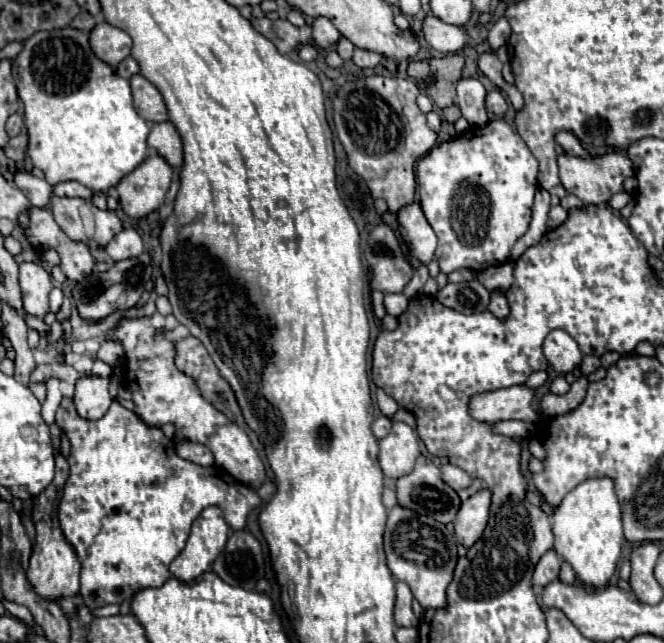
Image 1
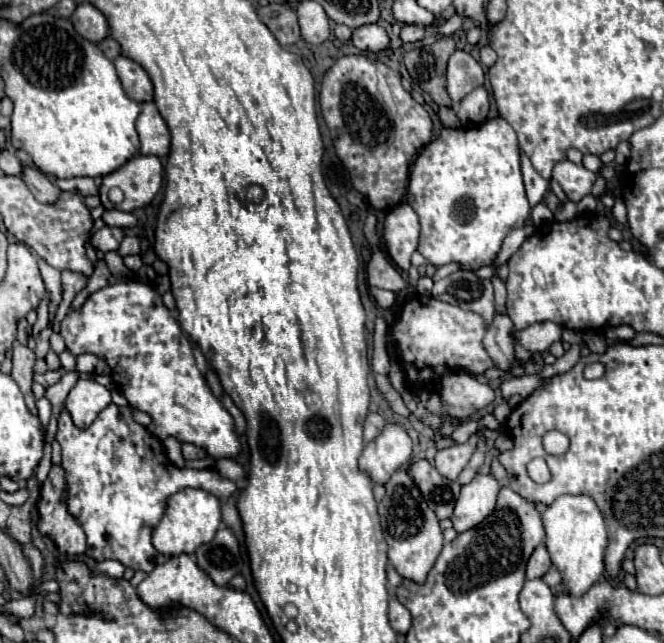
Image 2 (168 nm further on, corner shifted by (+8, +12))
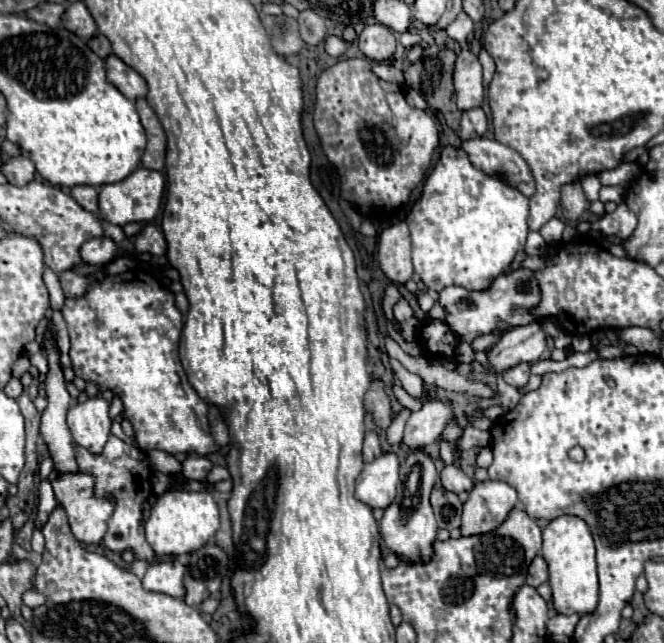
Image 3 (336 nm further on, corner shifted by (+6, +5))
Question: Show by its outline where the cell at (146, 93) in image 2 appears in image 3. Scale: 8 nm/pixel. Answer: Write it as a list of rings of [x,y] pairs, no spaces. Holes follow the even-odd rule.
[[[116,55],[106,57],[106,79],[110,79],[110,83],[130,101],[146,97],[148,93],[146,81],[132,67],[122,63],[122,59],[118,59]]]

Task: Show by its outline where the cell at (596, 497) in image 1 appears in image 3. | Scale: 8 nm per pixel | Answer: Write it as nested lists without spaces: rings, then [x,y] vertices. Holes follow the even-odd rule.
[[[558,517],[542,531],[544,545],[542,557],[550,571],[552,605],[562,615],[586,615],[598,605],[598,575],[596,575],[596,549],[588,525],[580,517]]]

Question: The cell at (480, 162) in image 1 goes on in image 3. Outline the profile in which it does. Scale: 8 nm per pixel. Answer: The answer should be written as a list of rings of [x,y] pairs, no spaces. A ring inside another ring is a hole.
[[[450,145],[442,149],[434,171],[424,183],[422,197],[412,207],[406,223],[412,237],[412,263],[414,271],[422,277],[428,291],[440,293],[444,287],[458,285],[468,291],[484,291],[490,283],[504,273],[512,263],[514,255],[524,249],[528,235],[528,197],[518,189],[510,187],[500,177],[484,175],[476,169],[462,149],[452,149]]]

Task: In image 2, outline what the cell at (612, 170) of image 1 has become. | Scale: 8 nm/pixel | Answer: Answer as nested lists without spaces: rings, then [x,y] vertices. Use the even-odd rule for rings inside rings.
[[[562,160],[554,166],[552,178],[562,186],[568,200],[578,202],[578,200],[582,200],[584,196],[590,194],[592,184],[596,180],[596,174],[588,172],[584,166],[572,164],[570,160]]]

